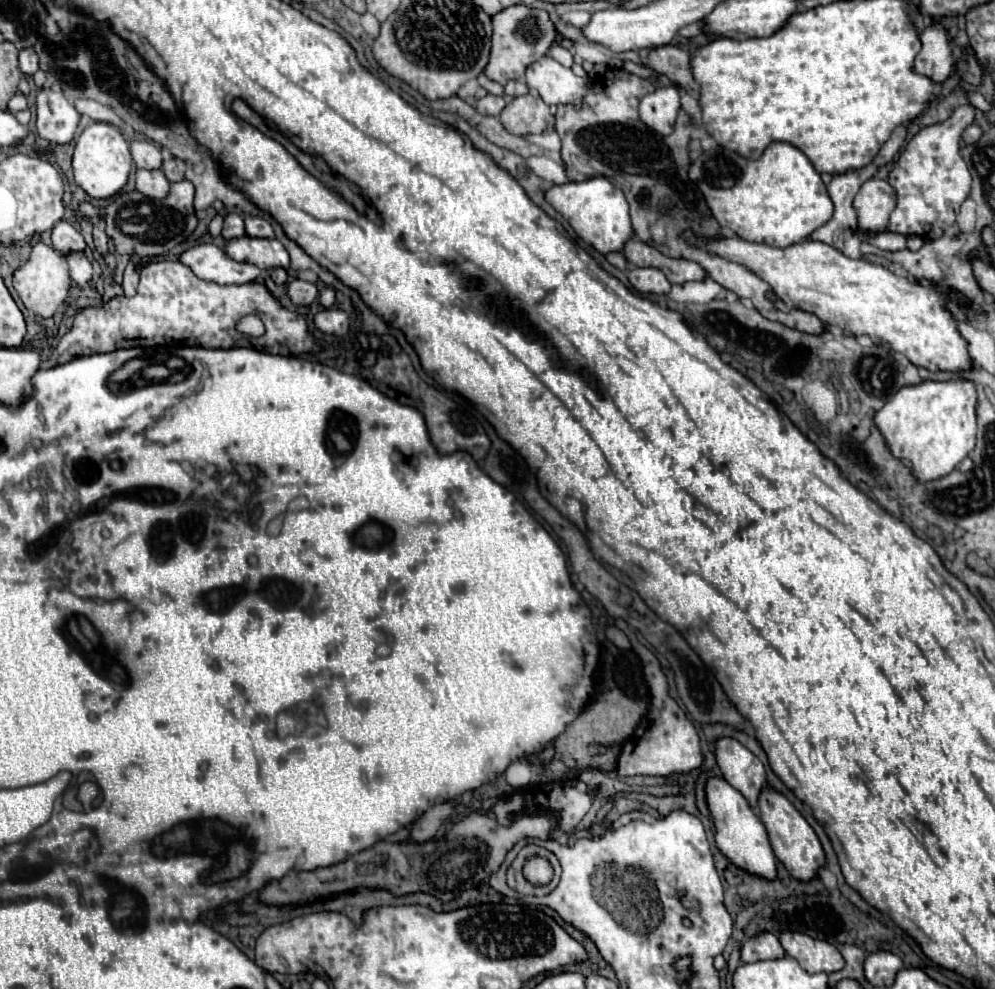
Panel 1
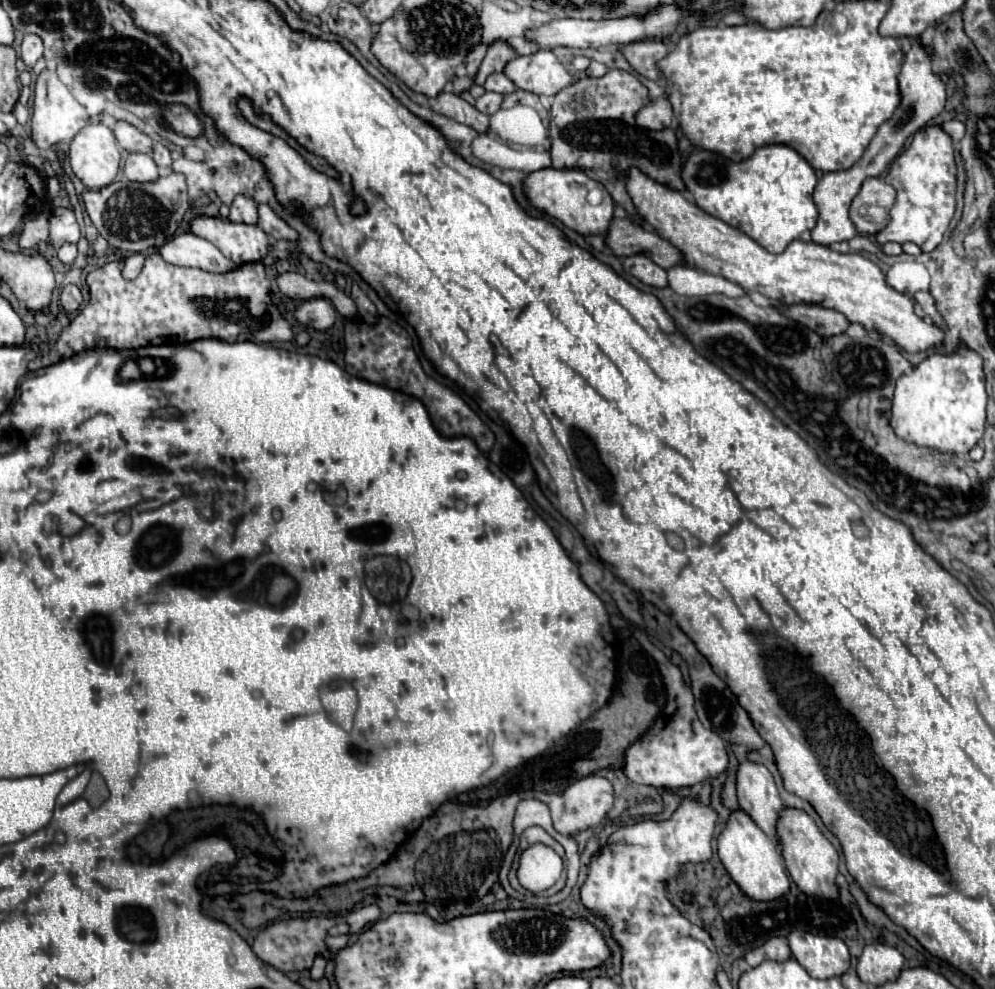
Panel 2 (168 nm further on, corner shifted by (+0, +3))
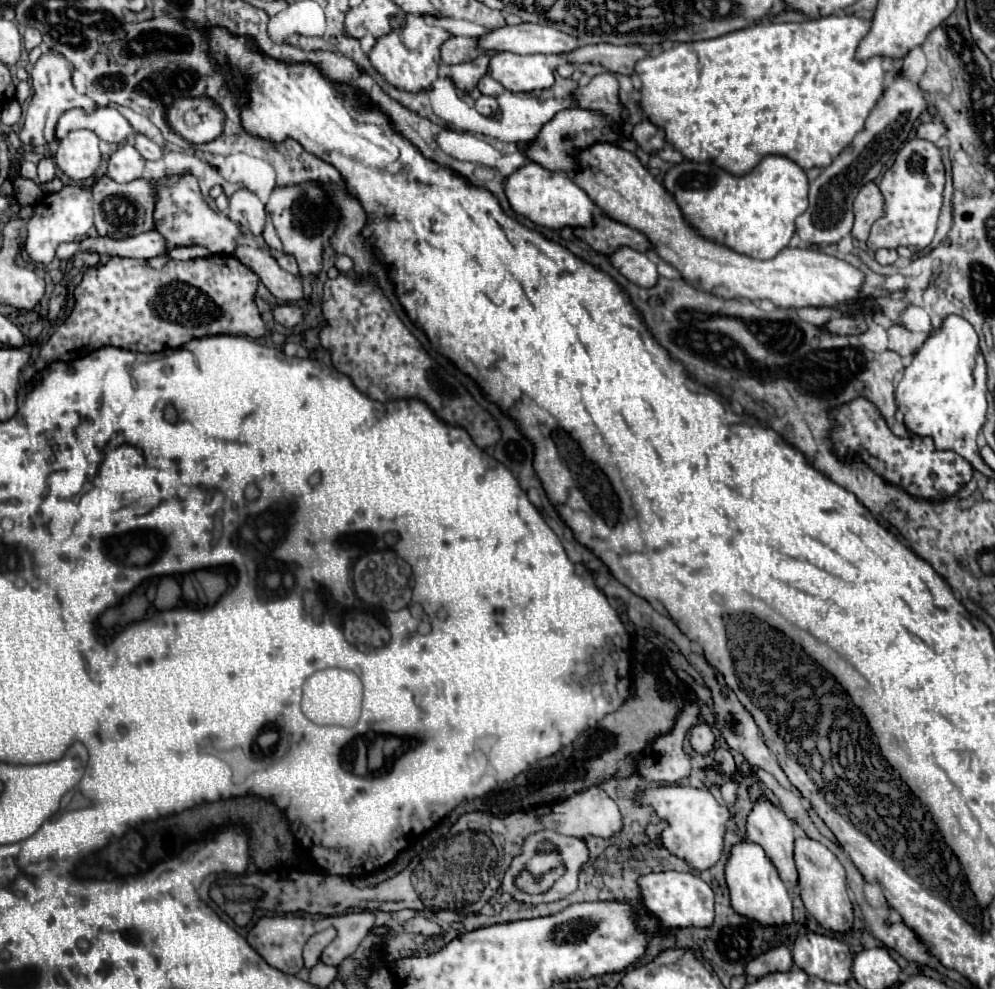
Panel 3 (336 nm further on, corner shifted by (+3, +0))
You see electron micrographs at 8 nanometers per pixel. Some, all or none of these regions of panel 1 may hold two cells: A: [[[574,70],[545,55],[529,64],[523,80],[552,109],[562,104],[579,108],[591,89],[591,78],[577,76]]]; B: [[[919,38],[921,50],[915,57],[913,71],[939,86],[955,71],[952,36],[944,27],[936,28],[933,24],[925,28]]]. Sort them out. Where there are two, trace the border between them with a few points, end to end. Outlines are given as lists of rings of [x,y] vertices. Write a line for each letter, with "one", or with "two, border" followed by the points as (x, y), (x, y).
A: one
B: one

